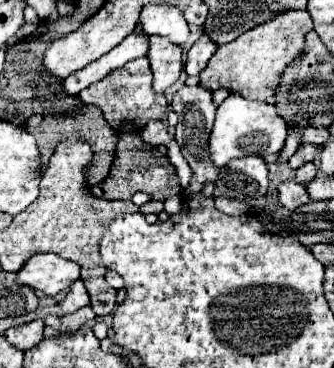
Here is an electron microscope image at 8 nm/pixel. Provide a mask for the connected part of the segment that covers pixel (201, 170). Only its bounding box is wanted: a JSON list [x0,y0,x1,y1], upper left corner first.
[172,85,218,191]

